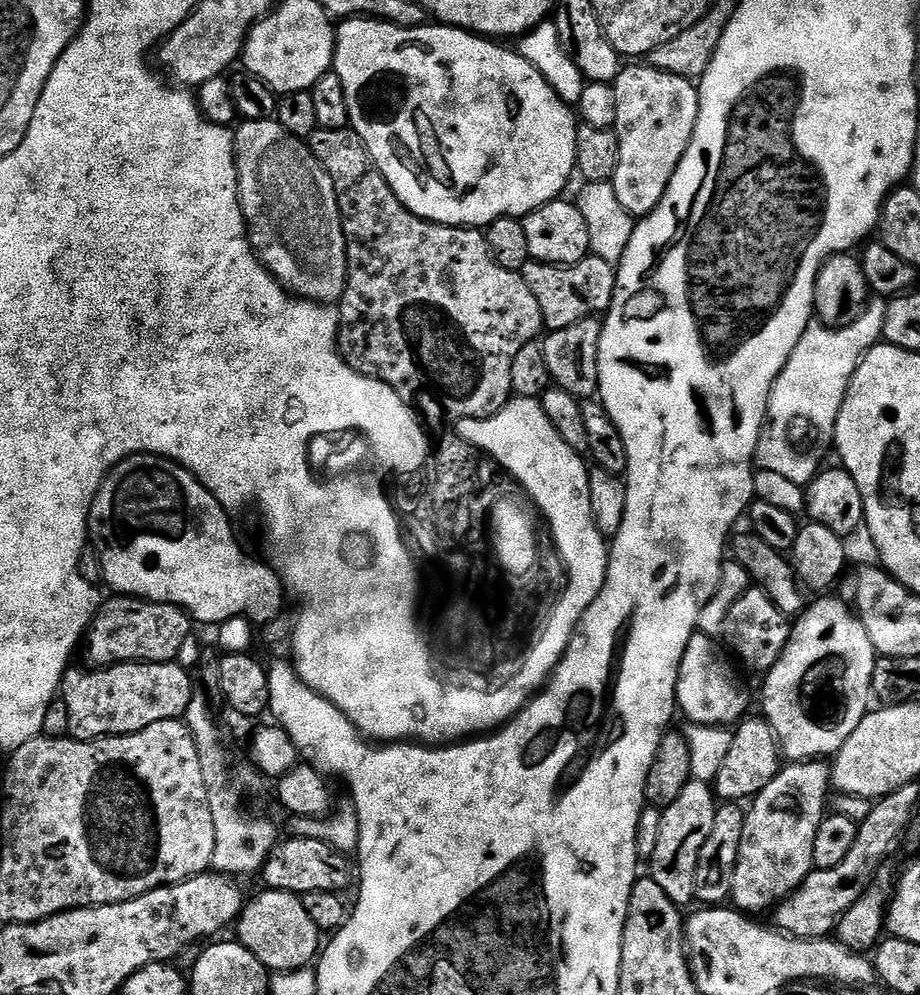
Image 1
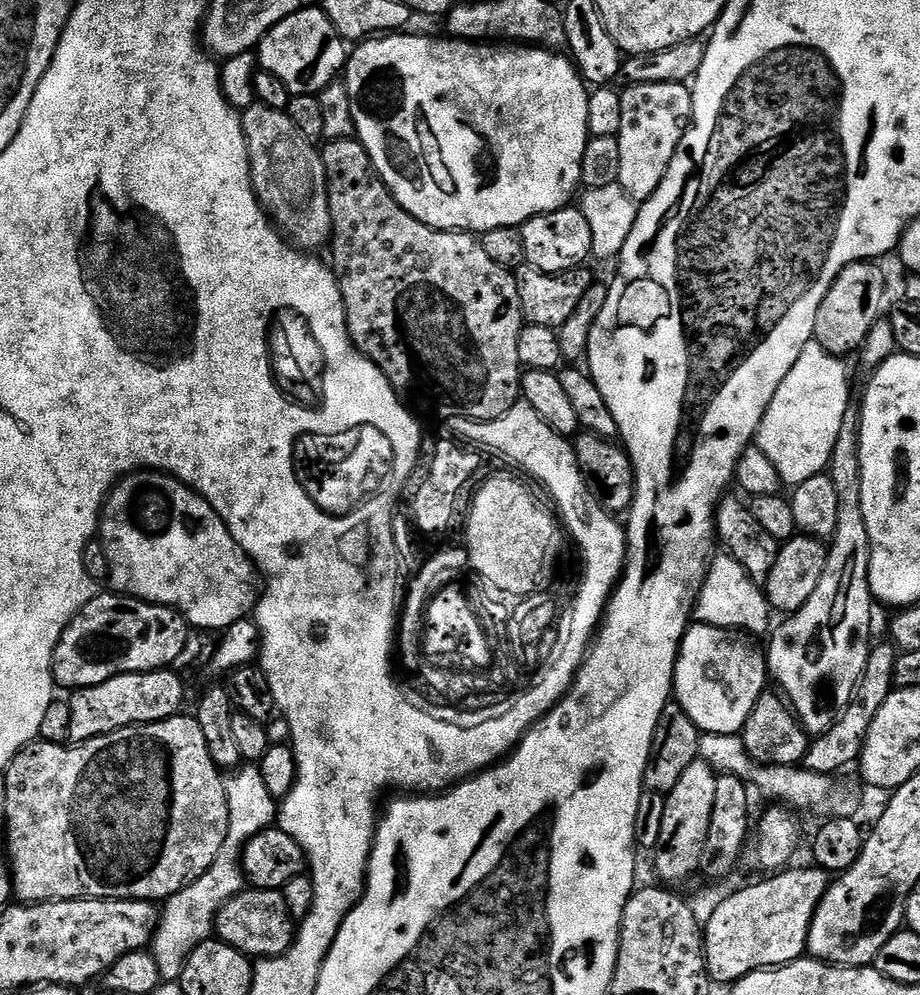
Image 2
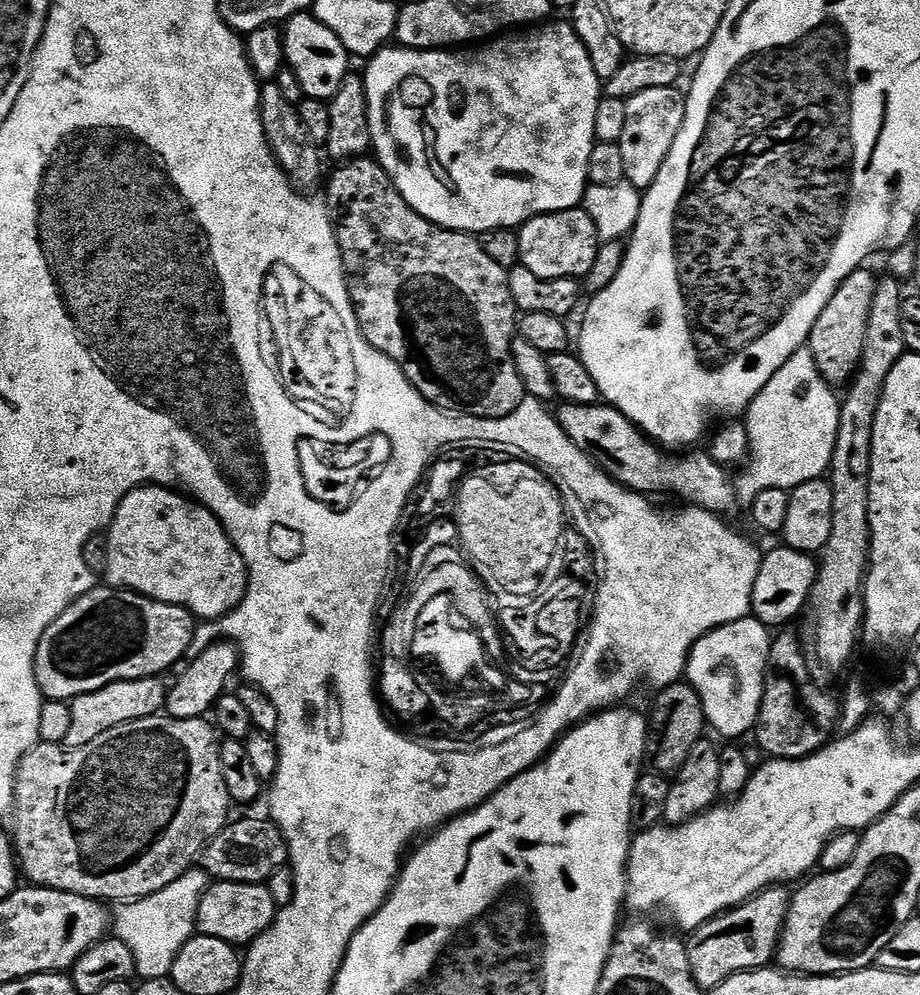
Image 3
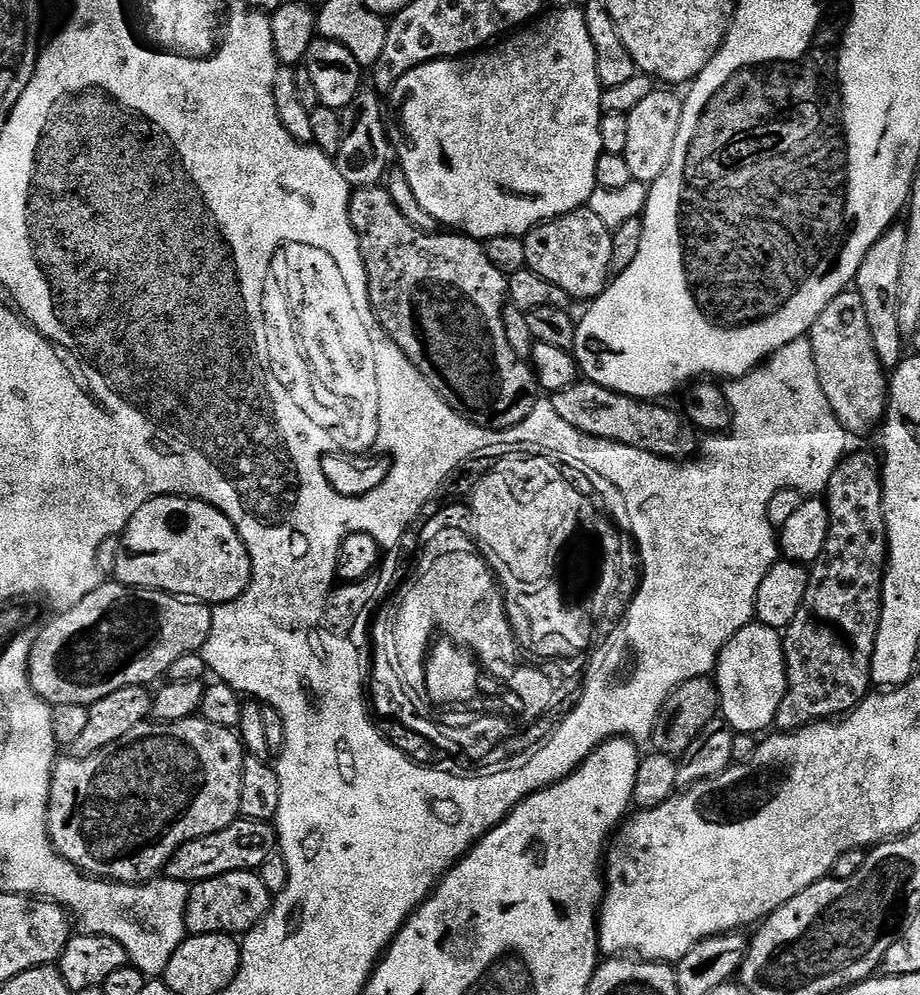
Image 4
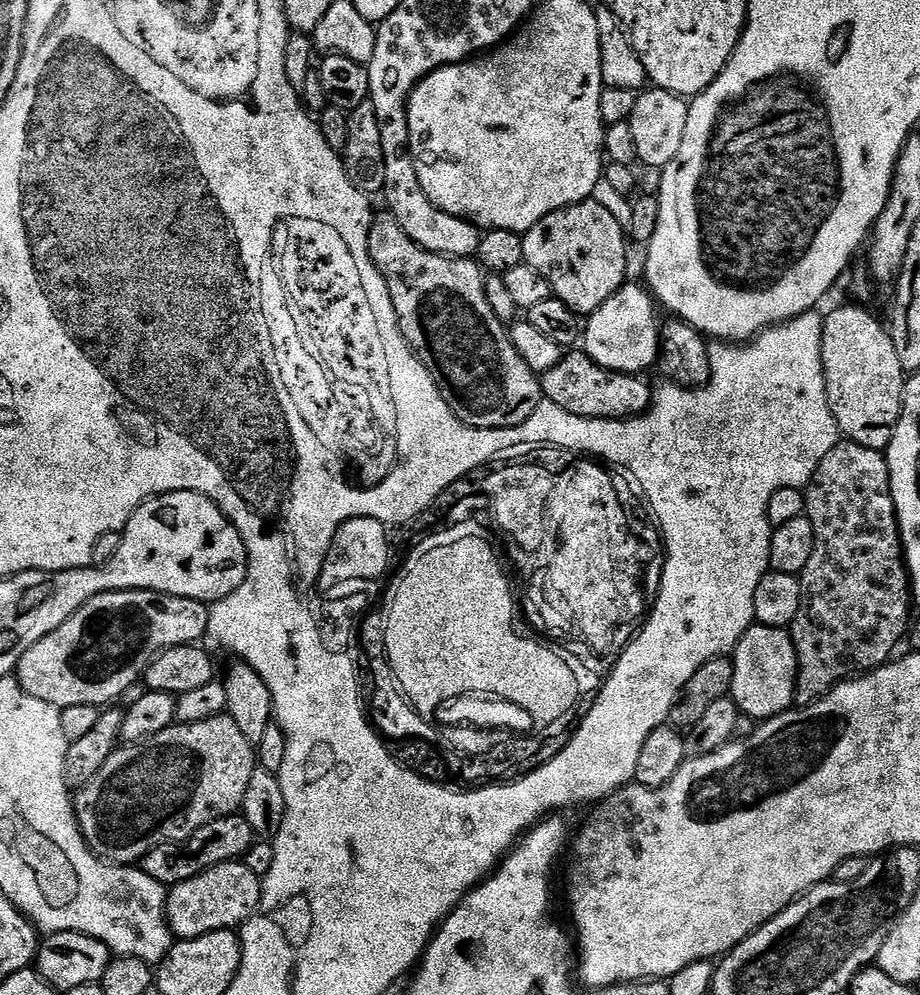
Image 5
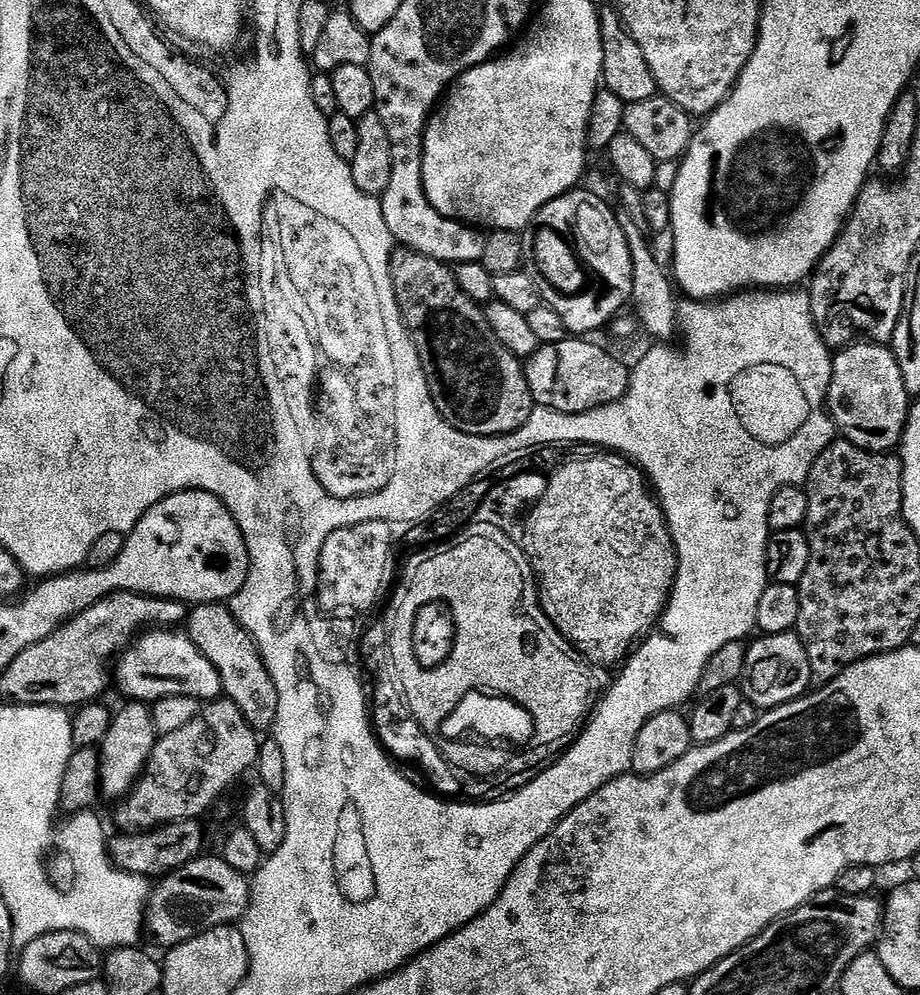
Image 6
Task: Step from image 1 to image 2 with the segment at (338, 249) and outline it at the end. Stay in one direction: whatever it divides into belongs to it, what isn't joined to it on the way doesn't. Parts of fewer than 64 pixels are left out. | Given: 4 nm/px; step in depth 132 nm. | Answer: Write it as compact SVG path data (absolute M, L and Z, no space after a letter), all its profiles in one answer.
M255 103L243 109L244 137L250 158L252 171L252 189L256 191L256 200L268 214L268 219L297 249L312 250L320 248L332 239L332 219L328 201L328 183L326 166L321 149L290 122L287 112L279 112L262 103Z

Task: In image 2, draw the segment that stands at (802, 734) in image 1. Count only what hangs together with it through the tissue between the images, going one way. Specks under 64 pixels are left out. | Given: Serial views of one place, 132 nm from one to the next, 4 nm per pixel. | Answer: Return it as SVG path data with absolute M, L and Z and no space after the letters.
M850 406L844 415L842 431L838 433L838 442L830 454L826 475L834 482L838 490L838 526L827 545L828 557L826 570L822 570L822 579L810 602L787 617L788 620L776 633L771 633L772 641L766 647L766 659L771 679L776 680L775 687L786 697L796 717L800 719L804 731L809 734L821 734L830 730L834 722L846 710L862 670L866 666L868 653L874 647L872 640L872 604L874 597L868 585L868 567L870 566L870 538L866 534L866 518L862 518L862 490L860 489L860 409Z

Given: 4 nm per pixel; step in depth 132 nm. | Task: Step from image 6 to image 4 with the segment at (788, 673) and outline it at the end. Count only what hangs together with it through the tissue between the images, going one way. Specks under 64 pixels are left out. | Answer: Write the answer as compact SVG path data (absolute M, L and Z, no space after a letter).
M759 622L750 623L742 630L738 630L734 638L726 642L726 646L720 652L720 657L716 659L714 679L720 695L719 715L732 727L733 733L767 733L769 731L767 728L771 729L775 725L778 706L782 706L782 698L788 693L784 642L781 633Z

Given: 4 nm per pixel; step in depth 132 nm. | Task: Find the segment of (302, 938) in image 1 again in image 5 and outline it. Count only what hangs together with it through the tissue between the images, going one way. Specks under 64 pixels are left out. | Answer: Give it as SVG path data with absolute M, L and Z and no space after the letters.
M242 862L219 864L186 882L171 885L168 894L168 925L173 937L177 941L181 941L198 938L202 934L210 934L223 928L229 930L239 929L251 916L256 915L260 907L261 891L261 877L256 876L254 870L250 870Z

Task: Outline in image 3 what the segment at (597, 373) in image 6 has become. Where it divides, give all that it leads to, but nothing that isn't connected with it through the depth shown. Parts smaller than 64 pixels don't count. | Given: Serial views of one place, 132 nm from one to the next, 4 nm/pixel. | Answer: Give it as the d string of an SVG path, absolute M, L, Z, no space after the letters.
M564 402L559 406L560 412L557 411L555 417L564 433L570 438L570 442L574 442L578 450L588 453L593 458L599 458L600 468L609 478L617 480L623 488L645 494L673 492L695 508L713 512L716 516L731 517L731 512L735 510L736 504L738 505L738 493L733 477L729 469L714 462L714 458L707 450L673 454L651 440L635 422L626 418L626 414L622 414L607 402L599 404Z

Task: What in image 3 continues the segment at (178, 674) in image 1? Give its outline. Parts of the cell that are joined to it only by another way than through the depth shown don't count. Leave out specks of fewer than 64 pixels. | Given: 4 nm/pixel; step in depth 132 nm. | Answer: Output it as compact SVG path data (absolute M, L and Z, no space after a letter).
M155 676L141 680L123 680L114 682L110 686L102 686L102 690L82 694L77 700L71 701L72 724L63 742L65 749L86 746L94 742L94 738L106 734L106 730L114 730L114 726L161 715L168 707L169 685L163 684L164 682Z

